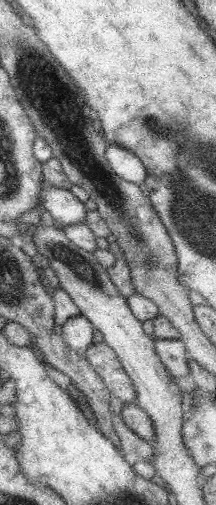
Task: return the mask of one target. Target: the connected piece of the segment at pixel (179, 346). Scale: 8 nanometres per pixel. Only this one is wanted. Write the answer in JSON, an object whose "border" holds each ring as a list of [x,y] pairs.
{"border":[[[153,339],[153,350],[158,355],[160,363],[165,367],[174,382],[178,386],[193,386],[192,377],[189,375],[187,360],[188,354],[185,352],[184,345],[178,339]]]}

